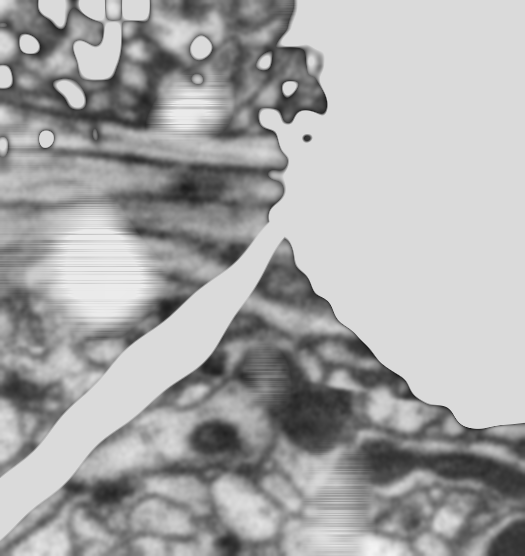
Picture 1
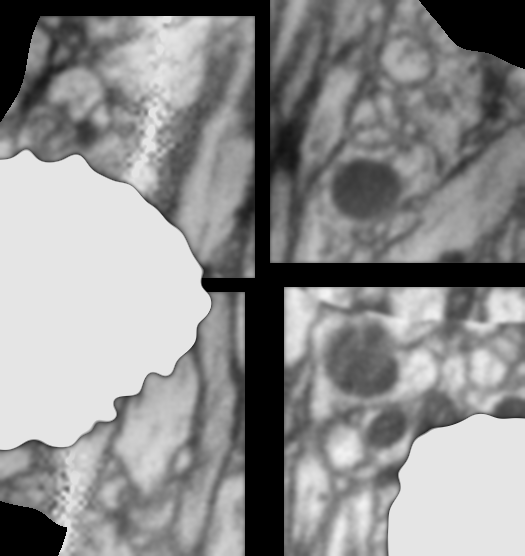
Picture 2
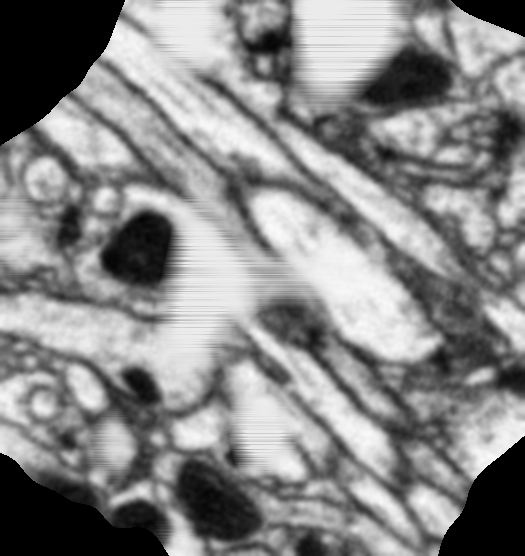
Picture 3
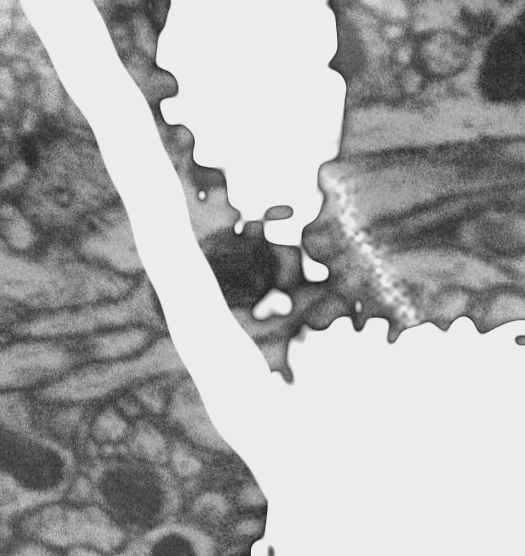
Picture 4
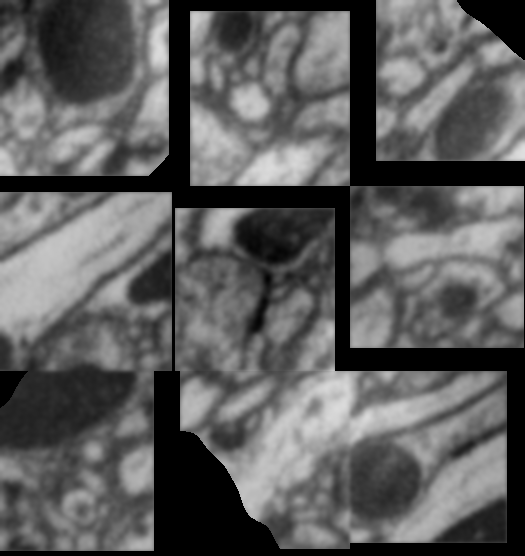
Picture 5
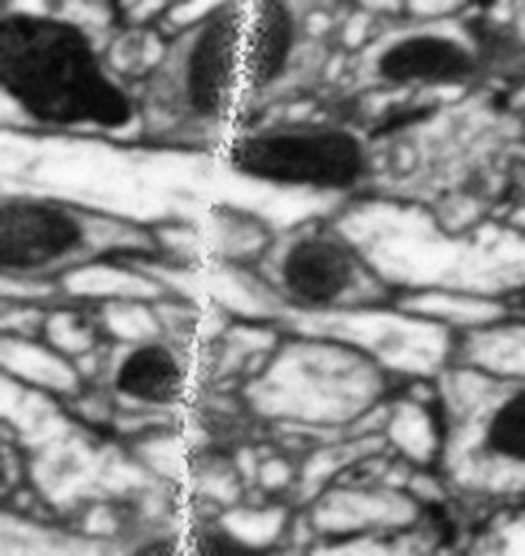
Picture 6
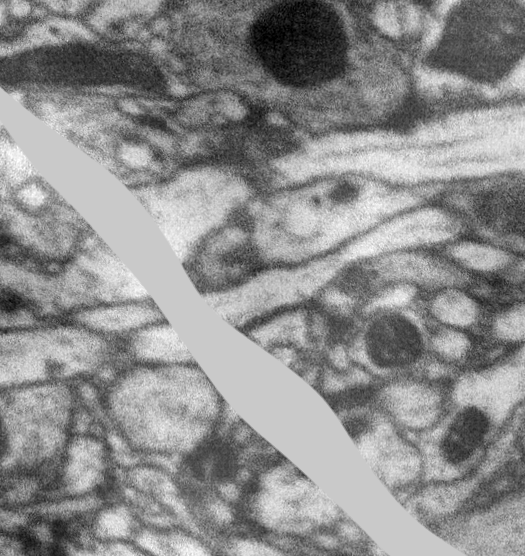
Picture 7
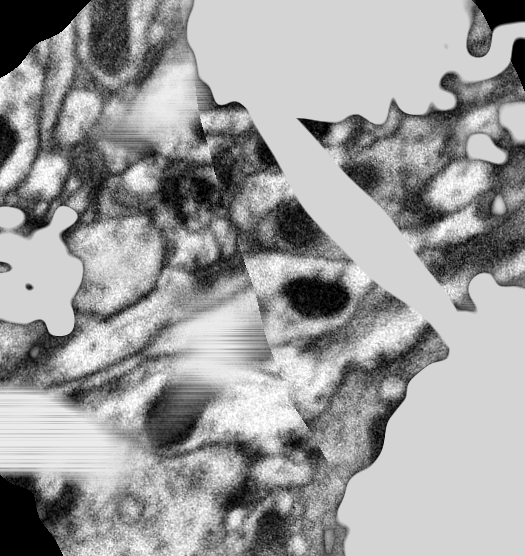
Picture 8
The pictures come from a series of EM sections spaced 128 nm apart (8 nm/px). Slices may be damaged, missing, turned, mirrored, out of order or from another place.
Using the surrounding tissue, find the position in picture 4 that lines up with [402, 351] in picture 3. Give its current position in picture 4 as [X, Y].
[84, 262]

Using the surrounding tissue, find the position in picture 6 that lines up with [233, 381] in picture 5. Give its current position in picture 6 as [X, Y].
[488, 344]

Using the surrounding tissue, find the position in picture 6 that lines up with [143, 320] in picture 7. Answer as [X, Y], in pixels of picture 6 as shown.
[373, 299]

